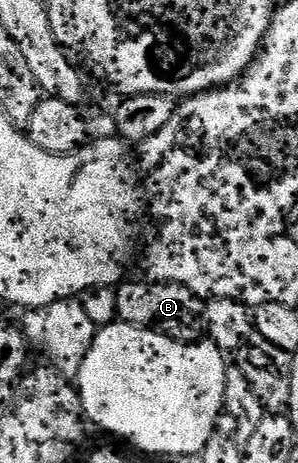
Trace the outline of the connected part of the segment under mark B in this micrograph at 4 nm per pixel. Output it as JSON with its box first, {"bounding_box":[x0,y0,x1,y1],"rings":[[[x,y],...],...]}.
{"bounding_box":[116,281,206,343],"rings":[[[123,281],[116,288],[116,309],[121,322],[160,333],[181,343],[196,343],[206,335],[206,303],[184,285]]]}

